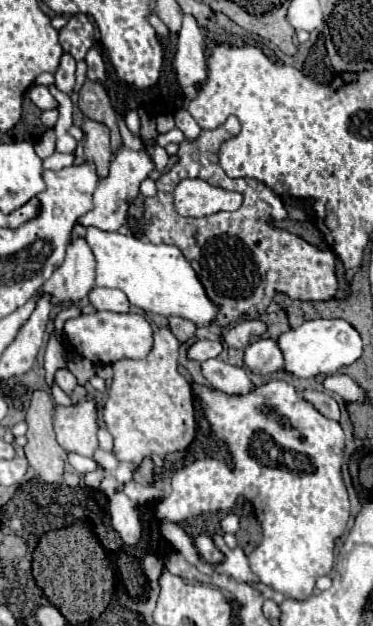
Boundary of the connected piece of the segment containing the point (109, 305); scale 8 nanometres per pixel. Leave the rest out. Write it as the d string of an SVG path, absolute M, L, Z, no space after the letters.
M95 287L89 293L91 305L97 311L115 311L115 313L127 313L131 309L131 303L127 299L127 295L119 289L103 289L103 287Z

